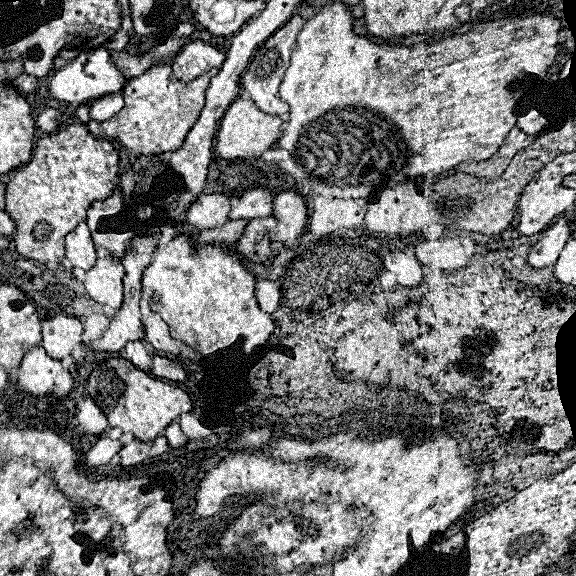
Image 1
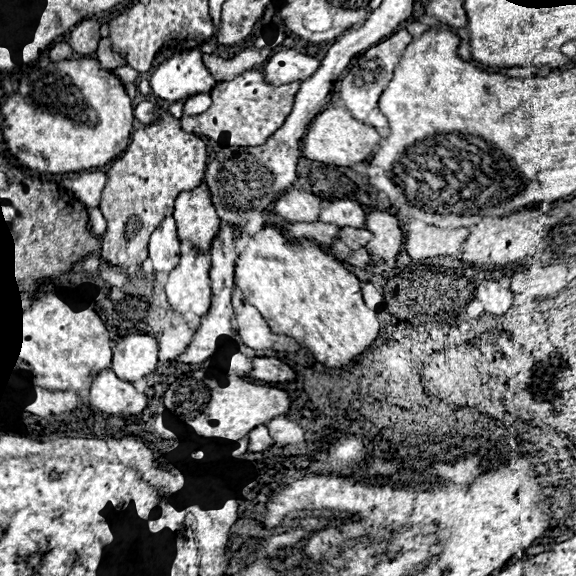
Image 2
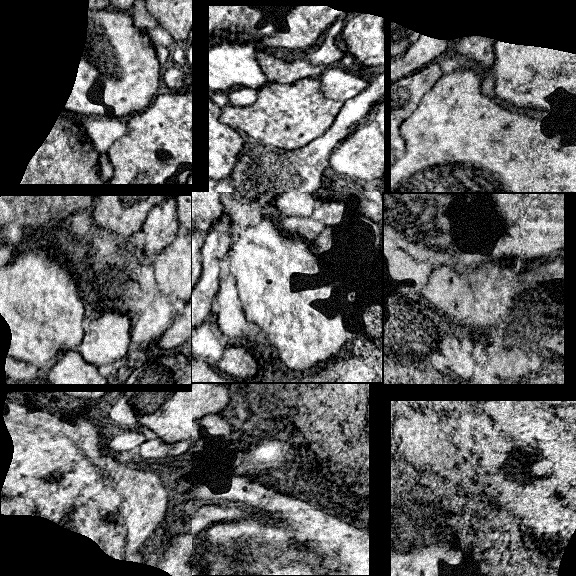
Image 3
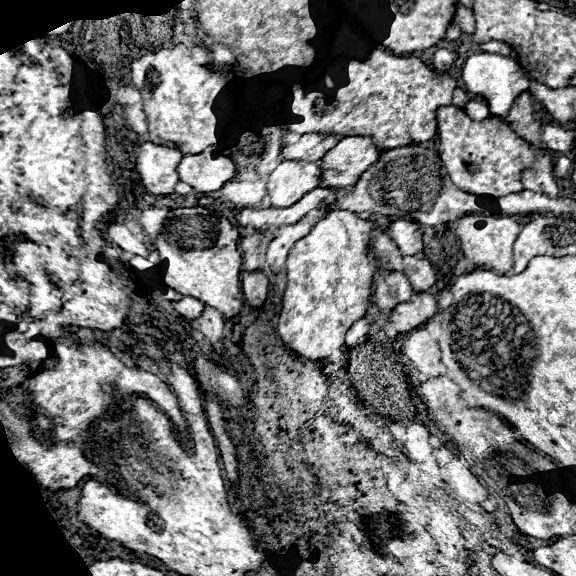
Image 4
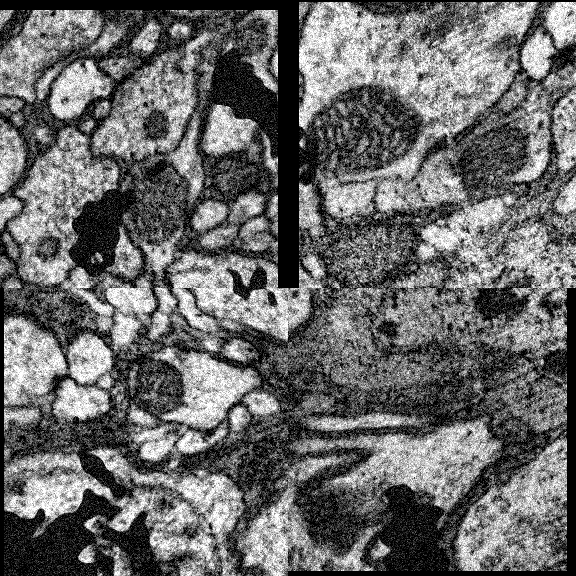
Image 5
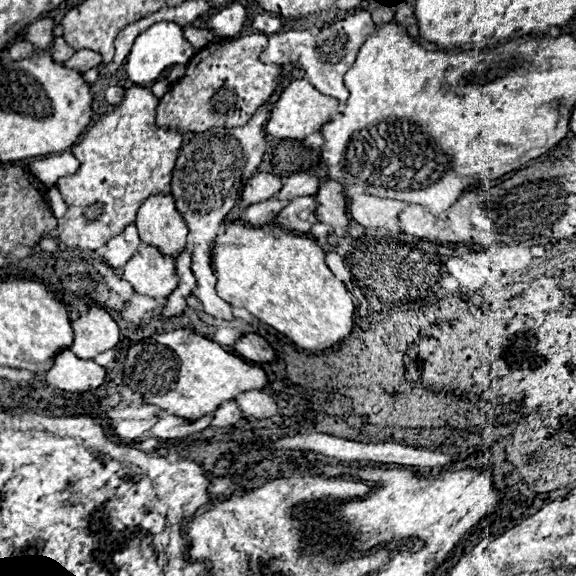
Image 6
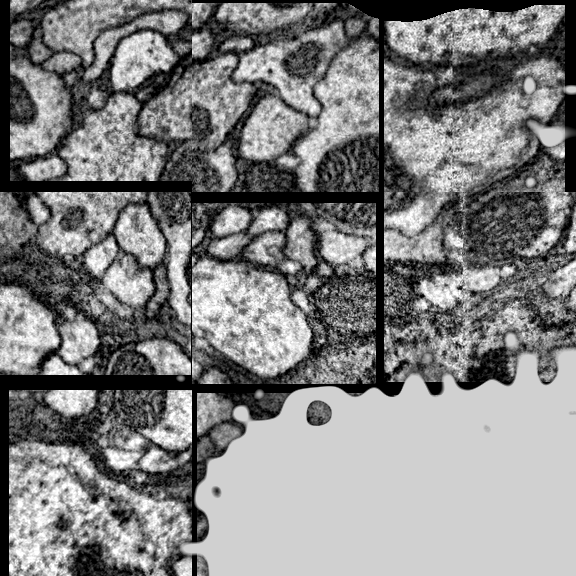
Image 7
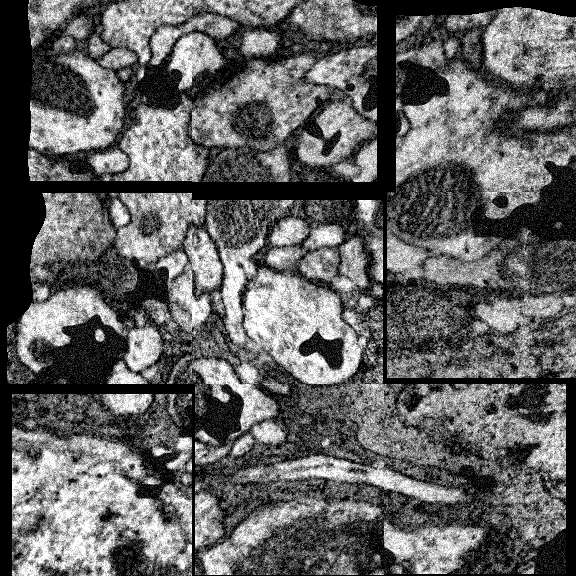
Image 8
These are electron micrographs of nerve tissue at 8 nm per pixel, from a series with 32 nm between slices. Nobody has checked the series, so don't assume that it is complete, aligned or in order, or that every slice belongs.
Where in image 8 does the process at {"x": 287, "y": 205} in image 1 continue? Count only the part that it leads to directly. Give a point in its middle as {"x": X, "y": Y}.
{"x": 354, "y": 260}

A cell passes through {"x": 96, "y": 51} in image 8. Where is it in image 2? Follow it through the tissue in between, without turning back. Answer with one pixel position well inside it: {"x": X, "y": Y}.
{"x": 108, "y": 59}

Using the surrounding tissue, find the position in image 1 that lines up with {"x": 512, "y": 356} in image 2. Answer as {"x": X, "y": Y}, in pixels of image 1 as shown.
{"x": 438, "y": 331}

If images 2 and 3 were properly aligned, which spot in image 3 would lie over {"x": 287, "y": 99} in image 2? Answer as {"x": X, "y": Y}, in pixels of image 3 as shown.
{"x": 330, "y": 113}

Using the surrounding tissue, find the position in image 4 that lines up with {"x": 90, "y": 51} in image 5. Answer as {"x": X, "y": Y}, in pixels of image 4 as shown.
{"x": 536, "y": 82}

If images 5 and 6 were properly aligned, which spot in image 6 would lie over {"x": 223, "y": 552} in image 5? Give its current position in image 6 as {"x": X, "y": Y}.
{"x": 174, "y": 535}

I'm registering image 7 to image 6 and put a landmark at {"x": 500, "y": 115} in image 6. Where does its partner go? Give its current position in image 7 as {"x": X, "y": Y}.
{"x": 472, "y": 136}

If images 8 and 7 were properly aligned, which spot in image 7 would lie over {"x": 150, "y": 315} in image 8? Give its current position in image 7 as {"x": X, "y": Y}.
{"x": 82, "y": 307}

